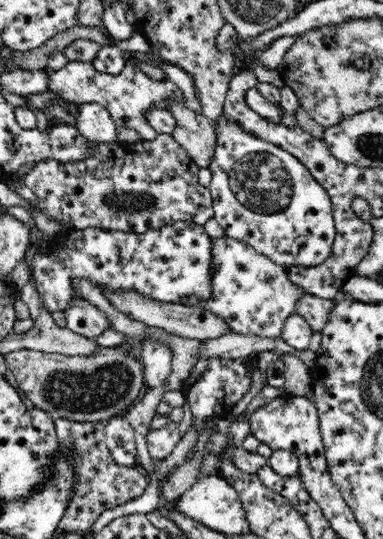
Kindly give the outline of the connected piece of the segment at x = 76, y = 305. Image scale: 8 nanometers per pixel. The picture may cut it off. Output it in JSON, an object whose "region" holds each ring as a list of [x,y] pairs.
{"region":[[[83,295],[73,296],[64,309],[66,327],[89,339],[99,339],[105,331],[113,330],[111,318]]]}

